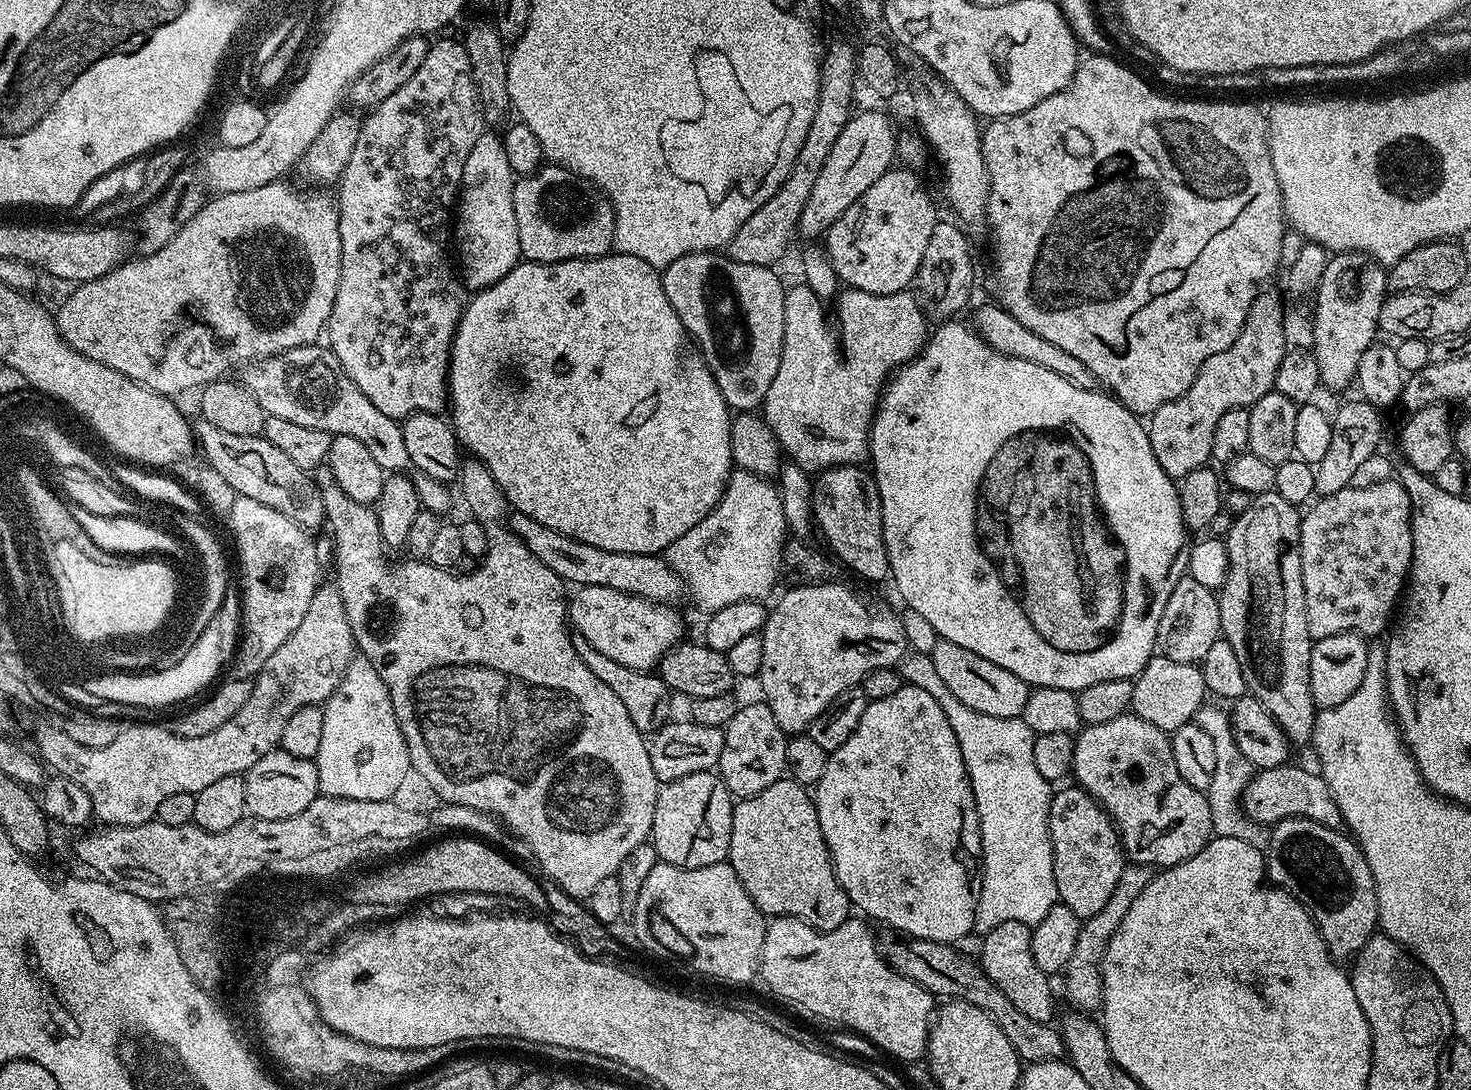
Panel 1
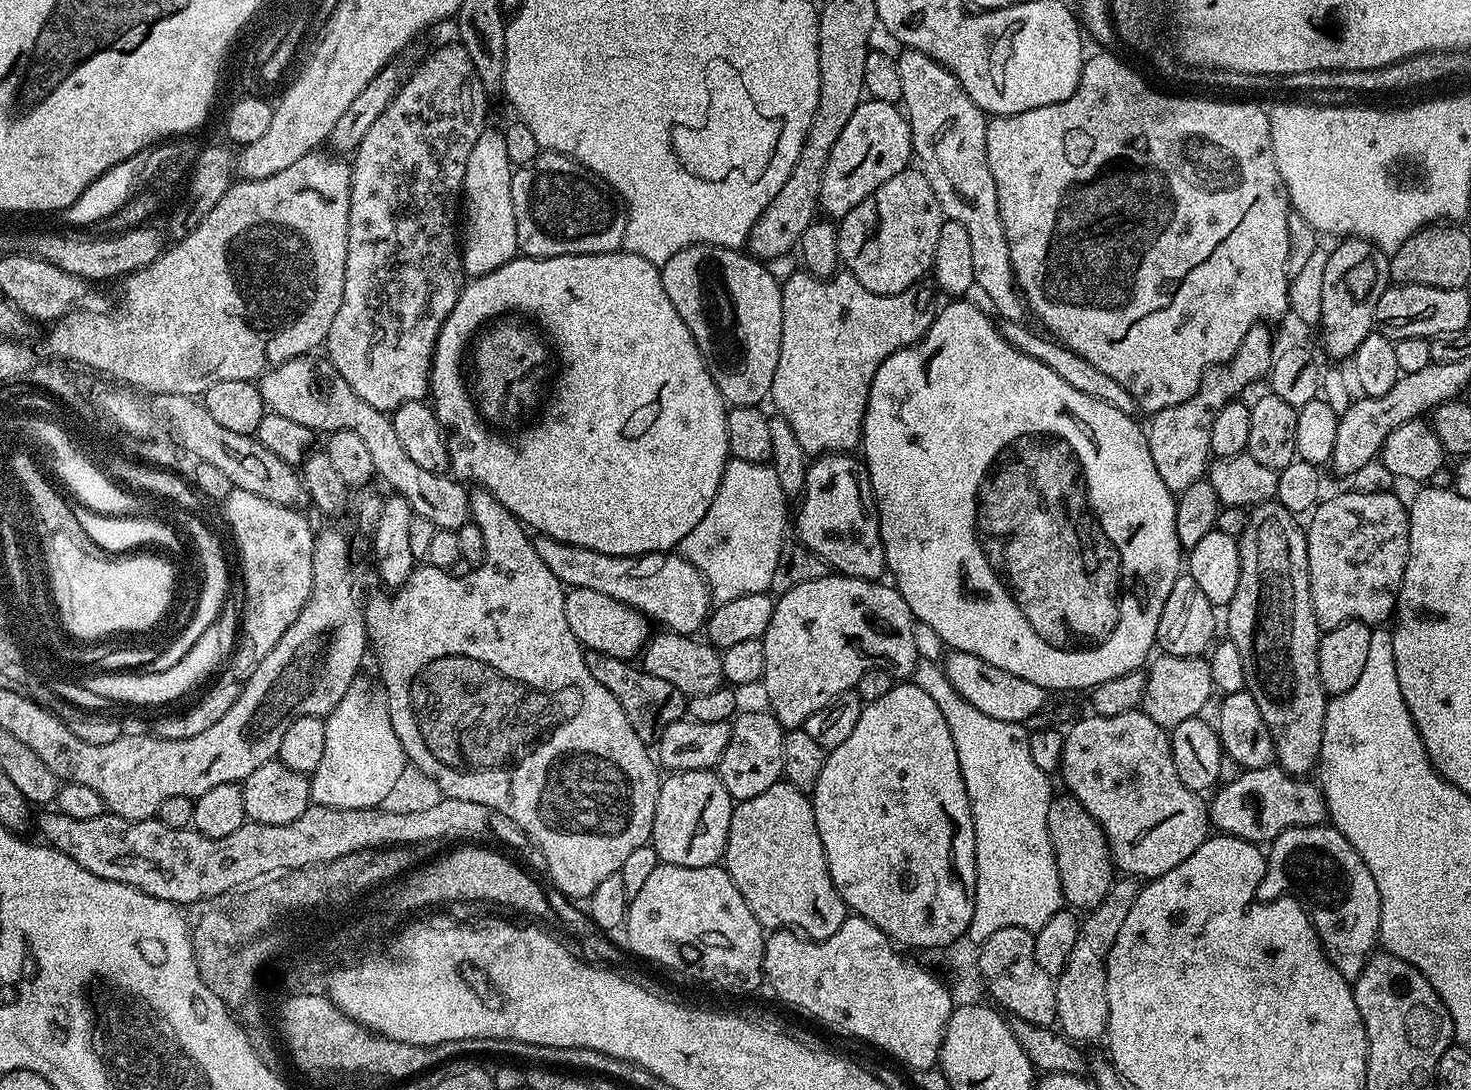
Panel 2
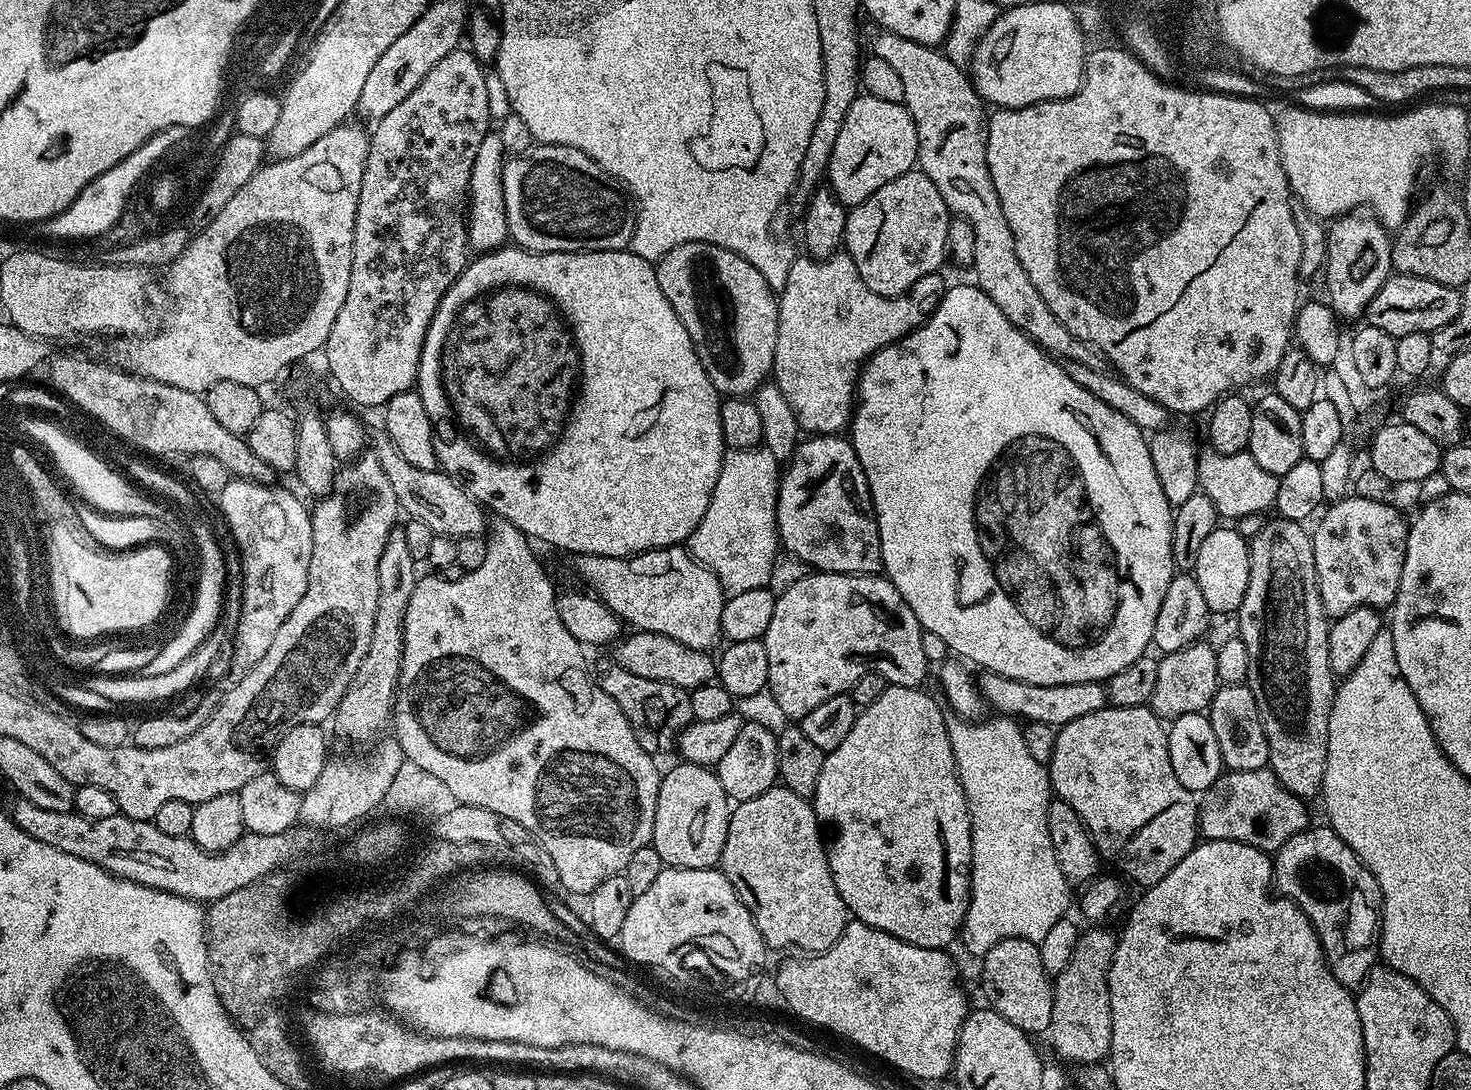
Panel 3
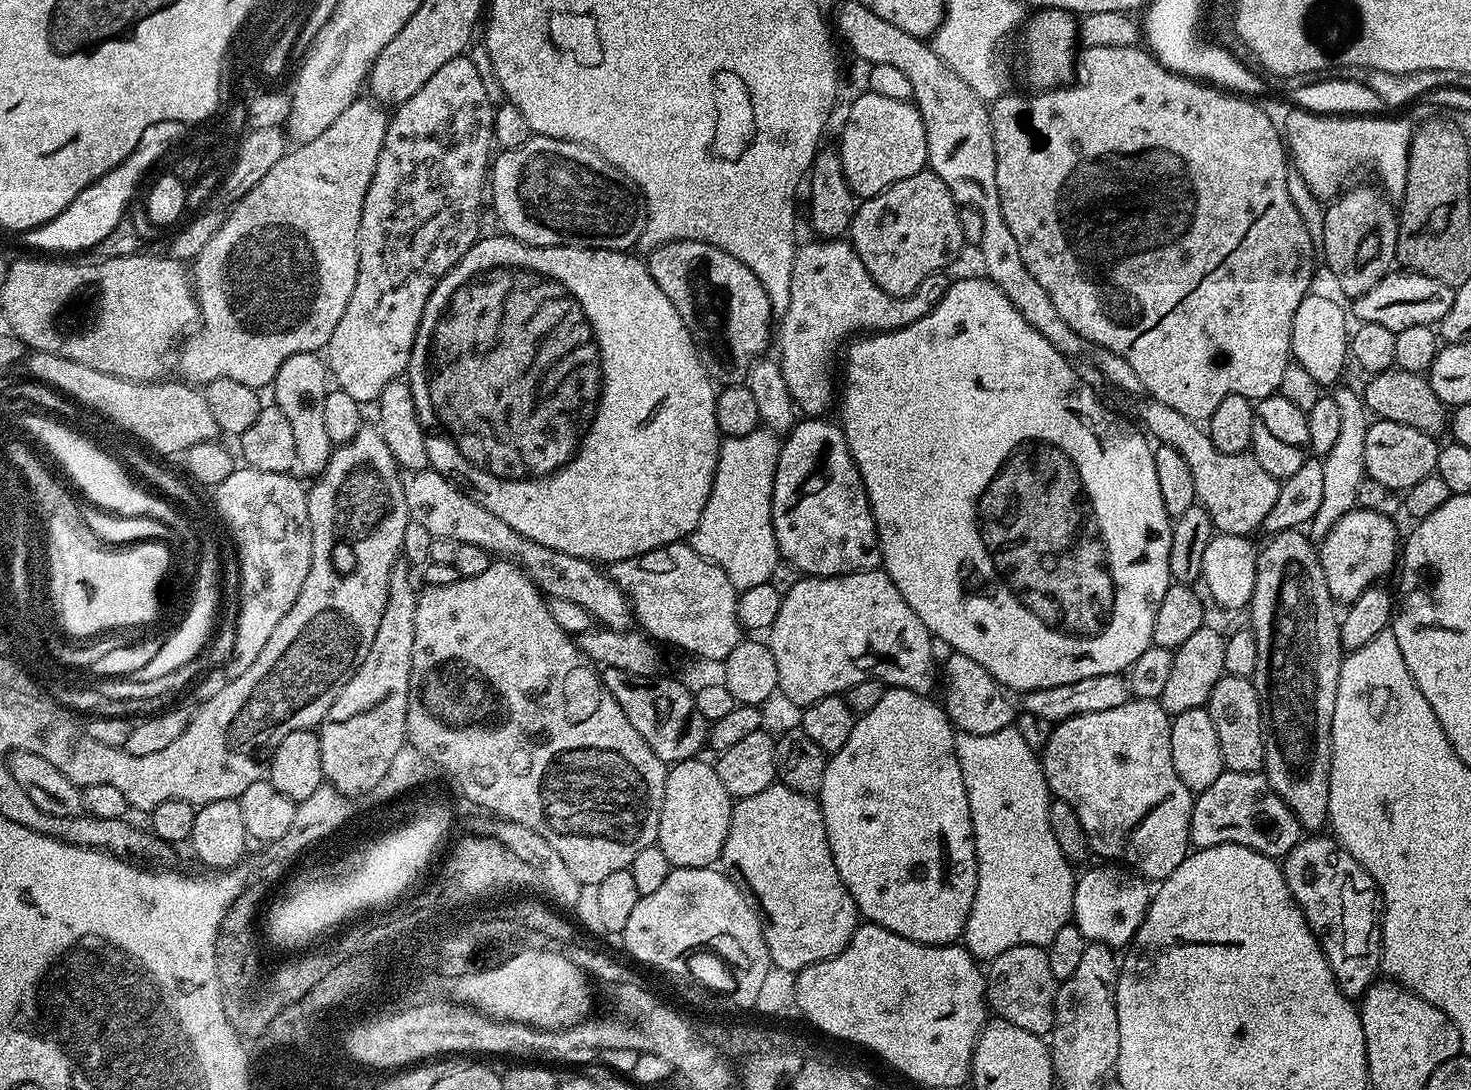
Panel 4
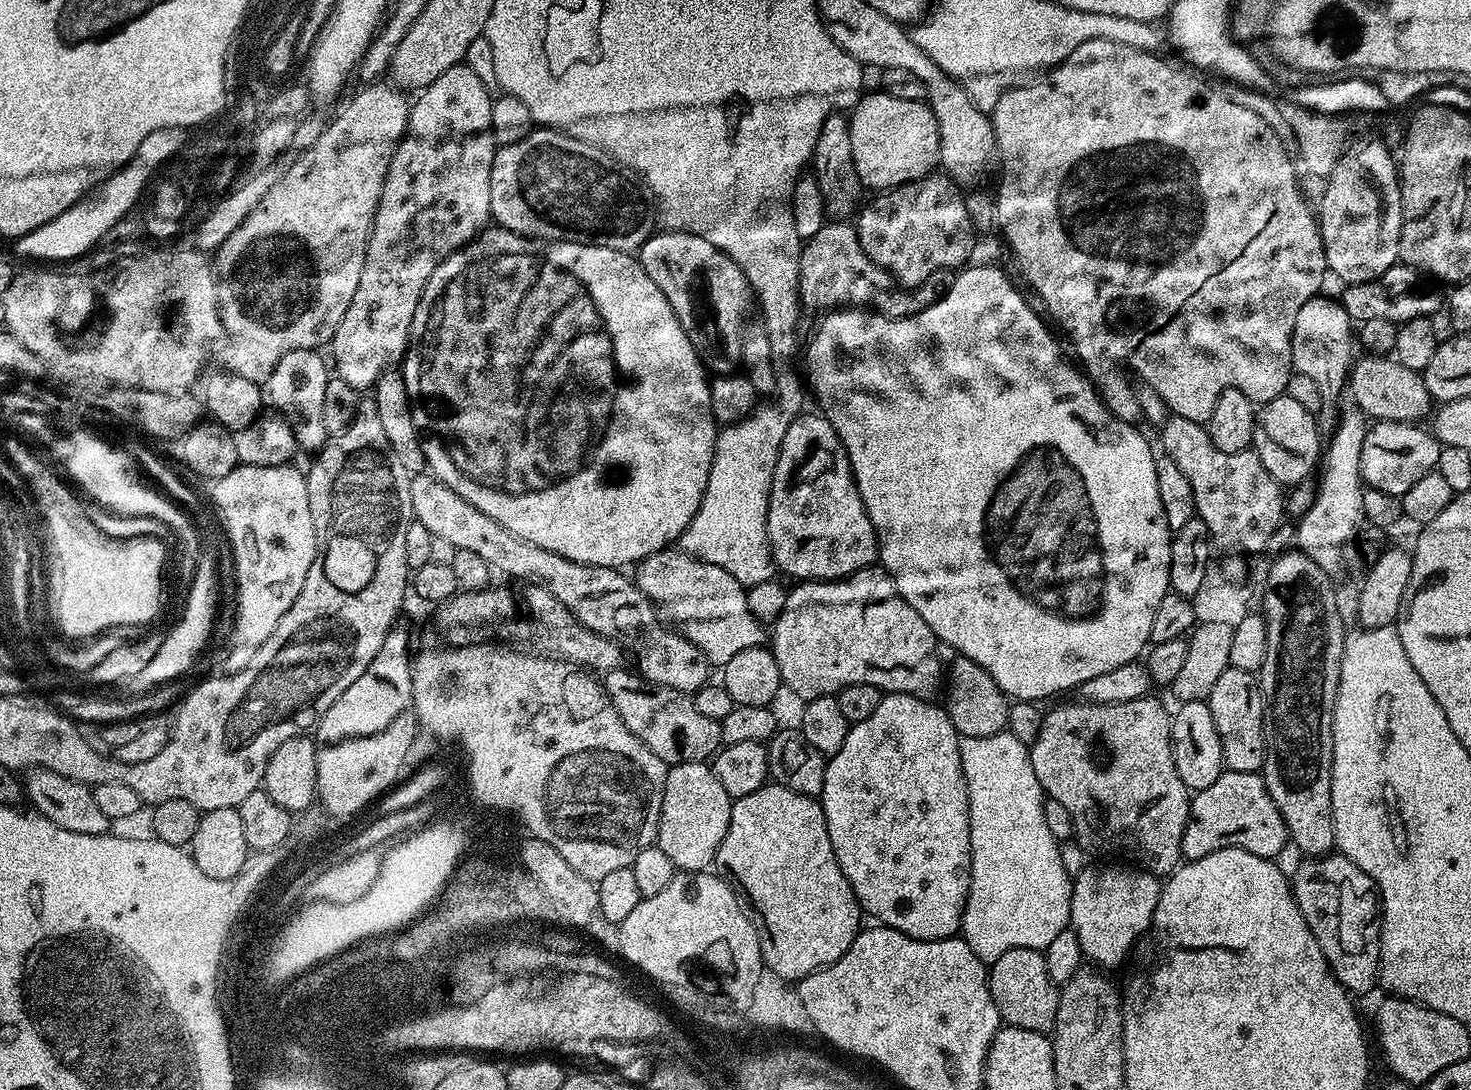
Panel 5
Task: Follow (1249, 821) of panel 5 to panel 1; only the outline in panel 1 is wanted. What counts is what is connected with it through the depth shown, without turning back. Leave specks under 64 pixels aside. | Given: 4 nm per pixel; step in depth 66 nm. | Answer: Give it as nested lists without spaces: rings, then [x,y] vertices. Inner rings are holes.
[[[1295,762],[1277,768],[1259,769],[1245,788],[1242,809],[1249,819],[1261,826],[1275,826],[1292,816],[1305,816],[1308,820],[1335,829],[1339,829],[1344,822],[1324,777],[1319,771],[1299,768]]]

